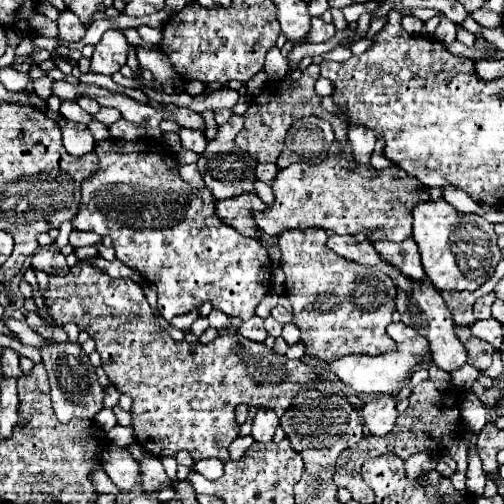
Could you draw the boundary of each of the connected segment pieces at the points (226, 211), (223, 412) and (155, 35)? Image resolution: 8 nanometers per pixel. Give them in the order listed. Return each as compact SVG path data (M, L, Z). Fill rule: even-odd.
M244 192L240 196L234 196L234 198L226 198L226 200L216 200L216 208L214 208L214 214L228 226L236 228L240 234L246 234L246 236L256 236L256 222L252 220L250 212L252 210L264 210L264 202L252 194L252 192Z
M78 262L76 266L70 268L70 272L66 276L50 276L50 282L48 282L48 296L46 296L46 302L50 306L50 314L54 318L54 322L74 322L80 330L86 330L90 334L90 338L96 342L96 352L100 354L102 358L102 368L104 372L108 374L110 382L118 388L118 392L122 394L128 394L132 400L134 400L134 406L132 406L132 426L134 426L134 434L136 434L136 442L150 454L154 456L174 456L176 452L180 450L186 450L190 452L190 456L194 458L194 462L198 460L204 460L204 458L218 458L220 462L228 462L230 454L228 454L228 446L230 442L238 436L238 422L234 418L234 406L236 404L246 404L246 406L266 406L266 408L272 408L278 418L282 418L284 410L288 410L288 404L292 404L292 398L298 394L298 392L304 392L304 390L312 390L312 388L320 388L324 384L324 378L320 376L320 372L312 366L312 364L306 364L302 360L292 360L288 358L286 354L276 354L272 348L262 352L260 354L260 348L254 350L254 342L248 340L248 338L242 338L240 334L234 334L232 336L220 336L218 340L210 342L210 344L186 344L186 342L174 342L172 338L168 338L168 332L166 330L160 330L156 326L156 318L152 314L152 308L150 304L146 302L146 296L142 292L142 286L130 278L110 278L108 274L100 272L96 266L88 264L88 262Z
M140 26L140 28L138 28L138 32L140 32L140 36L142 36L142 40L144 40L144 42L154 44L154 46L156 46L156 42L160 42L160 38L162 38L162 30L160 30L160 28Z

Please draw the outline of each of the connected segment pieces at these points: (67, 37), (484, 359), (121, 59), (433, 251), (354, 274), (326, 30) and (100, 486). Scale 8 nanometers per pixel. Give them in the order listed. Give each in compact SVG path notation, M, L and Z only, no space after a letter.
M64 10L58 18L58 38L64 42L78 42L86 34L86 28L80 26L80 18L72 14L70 10Z
M456 326L456 336L468 350L468 364L476 366L478 370L486 370L492 364L494 348L488 342L480 342L480 338L472 336L468 326Z
M108 30L104 32L102 40L96 44L92 54L90 70L98 74L114 74L120 70L122 64L126 64L130 44L122 30Z
M446 200L420 202L412 210L414 240L418 244L422 266L436 290L468 290L474 292L494 276L500 262L496 232L490 222L478 214L462 214Z
M286 230L278 238L282 250L280 266L286 274L286 298L292 302L294 324L300 328L306 354L324 362L334 362L346 354L384 354L396 348L396 342L386 334L386 326L392 322L392 312L396 310L396 286L380 270L358 266L328 250L326 238L324 230Z
M312 18L312 30L308 34L310 42L326 42L336 34L334 24L326 24L322 18Z
M101 467L94 470L90 475L90 478L97 492L114 495L119 493L117 486L111 481Z

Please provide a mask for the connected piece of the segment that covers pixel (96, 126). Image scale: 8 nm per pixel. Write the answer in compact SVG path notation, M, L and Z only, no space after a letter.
M92 120L92 122L88 124L88 128L90 128L90 132L92 132L92 136L94 136L94 140L96 140L96 142L110 140L110 132L108 132L108 128L106 128L104 124L100 124L100 122Z

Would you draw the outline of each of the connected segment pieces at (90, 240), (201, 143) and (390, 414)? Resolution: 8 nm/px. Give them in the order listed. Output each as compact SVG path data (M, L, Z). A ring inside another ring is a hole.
M72 230L72 232L70 232L70 246L72 246L72 248L98 246L100 242L102 242L102 236L92 234L92 232L80 232L80 230Z
M180 128L178 136L180 136L180 140L182 140L182 148L184 148L184 150L192 150L192 152L196 152L196 154L202 154L204 148L206 148L206 144L208 144L204 132L200 132L200 130Z
M378 396L366 402L362 408L362 418L372 436L388 434L398 418L394 396Z

